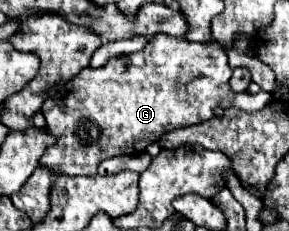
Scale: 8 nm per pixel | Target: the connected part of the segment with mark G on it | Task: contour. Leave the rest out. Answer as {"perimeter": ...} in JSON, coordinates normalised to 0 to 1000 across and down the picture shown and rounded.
{"perimeter":[[[547,147],[498,216],[464,234],[429,234],[388,251],[353,294],[298,294],[263,338],[228,355],[228,372],[173,416],[152,450],[152,502],[166,537],[166,571],[201,589],[201,615],[159,641],[145,675],[145,719],[235,753],[235,762],[325,762],[332,727],[353,693],[422,667],[484,667],[512,623],[547,615],[574,571],[664,545],[685,528],[713,528],[740,502],[747,468],[837,468],[837,476],[907,476],[941,433],[934,398],[810,398],[789,364],[803,329],[803,294],[789,286],[782,225],[754,182],[657,182],[644,165],[602,165],[581,147]]]}

